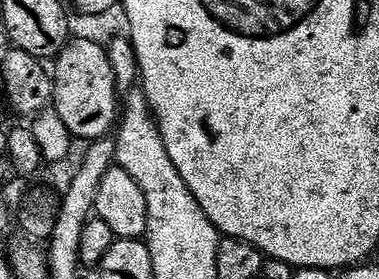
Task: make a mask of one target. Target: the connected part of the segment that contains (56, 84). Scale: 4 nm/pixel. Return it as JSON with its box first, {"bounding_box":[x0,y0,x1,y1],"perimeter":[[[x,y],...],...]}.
{"bounding_box":[52,39,118,142],"perimeter":[[[69,39],[68,45],[60,51],[54,61],[52,76],[52,104],[58,118],[66,124],[69,134],[77,141],[91,142],[109,135],[118,124],[118,89],[114,82],[114,70],[110,66],[107,47],[92,40]]]}

